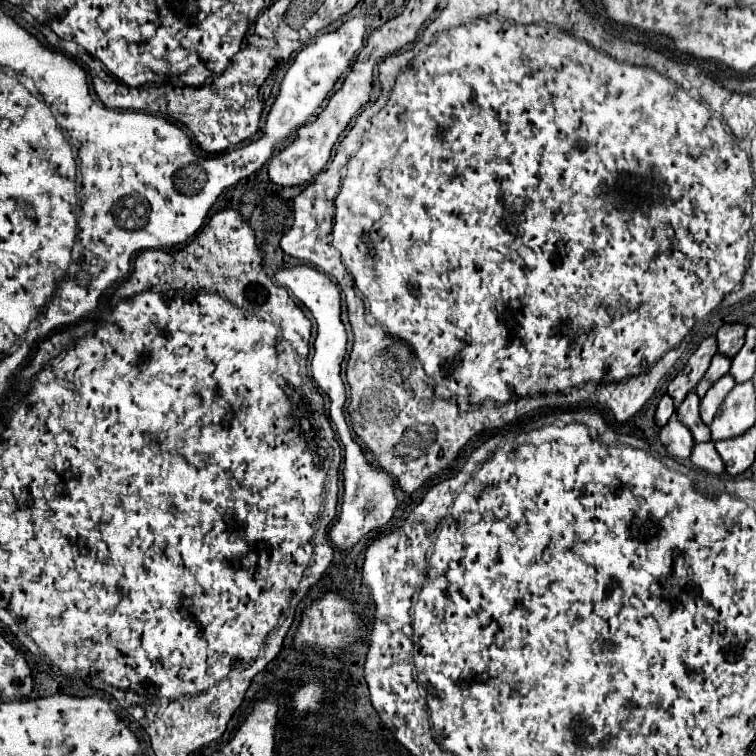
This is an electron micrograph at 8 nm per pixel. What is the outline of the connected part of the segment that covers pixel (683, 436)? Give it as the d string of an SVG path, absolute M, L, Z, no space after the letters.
M672 416L672 420L668 420L668 424L660 430L660 442L676 458L688 458L694 446L690 430L680 424L676 416Z

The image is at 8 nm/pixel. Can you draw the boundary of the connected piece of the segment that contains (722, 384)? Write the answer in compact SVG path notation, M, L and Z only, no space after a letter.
M726 374L724 378L720 378L720 380L706 392L706 396L702 398L702 406L700 406L700 416L702 416L702 422L704 422L706 426L710 426L714 414L718 412L720 404L724 402L726 394L734 388L734 384L736 384L736 382L732 380L732 376Z

